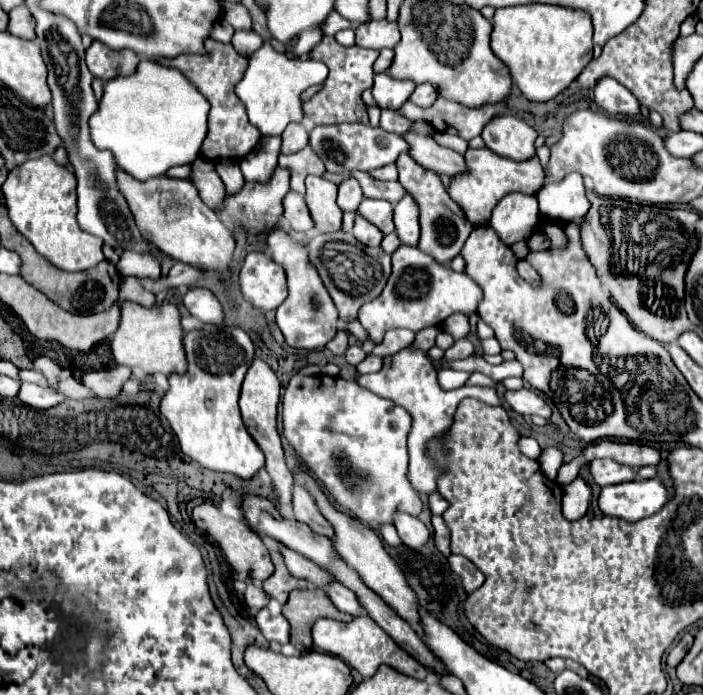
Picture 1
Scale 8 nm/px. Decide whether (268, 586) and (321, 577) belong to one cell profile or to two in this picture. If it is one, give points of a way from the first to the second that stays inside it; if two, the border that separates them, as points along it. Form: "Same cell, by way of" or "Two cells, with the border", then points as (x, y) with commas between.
Two cells, with the border (280, 552), (282, 554), (287, 570), (289, 570), (289, 572), (293, 576), (296, 576), (297, 578), (308, 580), (308, 583), (310, 583), (311, 586)

